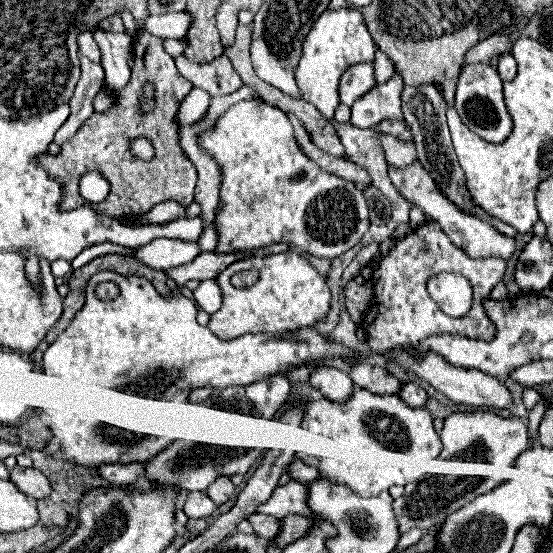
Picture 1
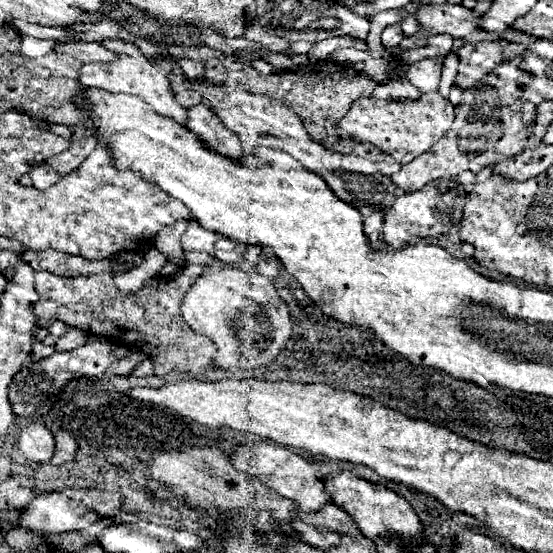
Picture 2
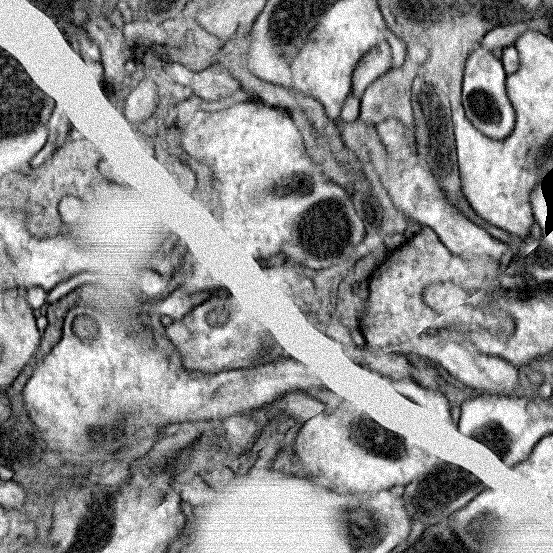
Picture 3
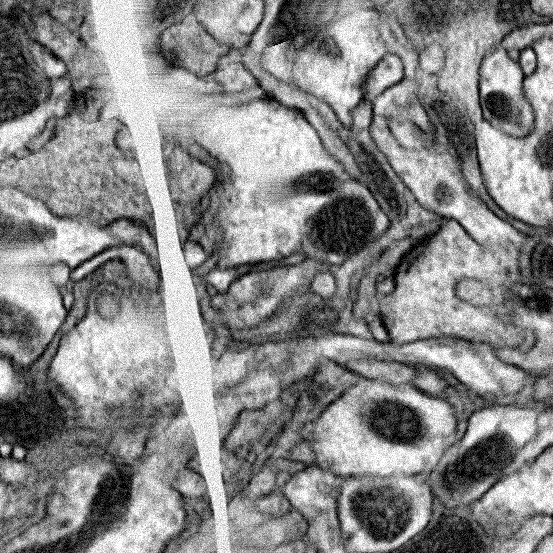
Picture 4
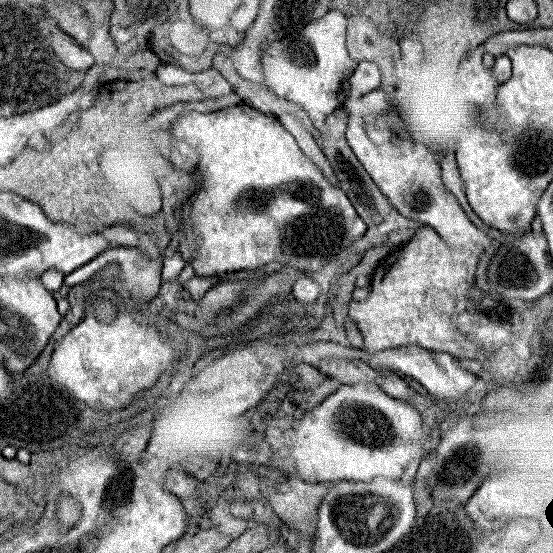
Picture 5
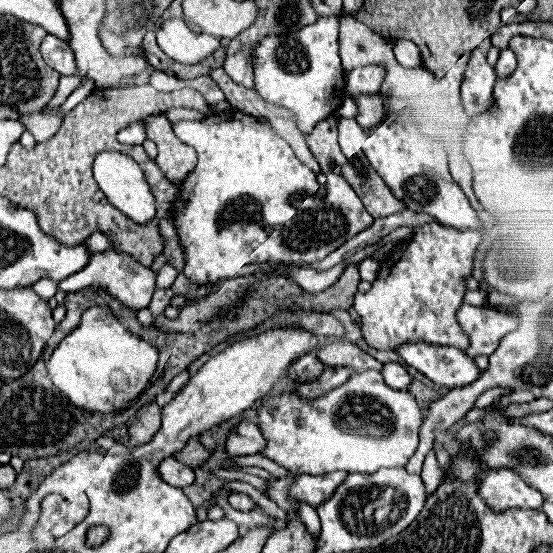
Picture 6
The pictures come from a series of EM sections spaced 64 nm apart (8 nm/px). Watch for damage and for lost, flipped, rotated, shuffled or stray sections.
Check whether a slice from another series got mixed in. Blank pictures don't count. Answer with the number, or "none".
2

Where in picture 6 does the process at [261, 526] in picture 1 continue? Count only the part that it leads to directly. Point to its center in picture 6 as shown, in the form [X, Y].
[241, 502]

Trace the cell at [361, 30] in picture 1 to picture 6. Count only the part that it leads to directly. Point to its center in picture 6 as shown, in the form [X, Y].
[302, 72]

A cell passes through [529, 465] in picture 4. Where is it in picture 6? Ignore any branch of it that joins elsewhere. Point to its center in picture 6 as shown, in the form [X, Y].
[502, 490]

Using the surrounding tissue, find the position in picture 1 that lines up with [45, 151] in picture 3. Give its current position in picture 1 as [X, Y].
[68, 124]

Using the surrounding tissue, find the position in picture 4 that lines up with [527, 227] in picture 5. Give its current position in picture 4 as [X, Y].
[551, 219]

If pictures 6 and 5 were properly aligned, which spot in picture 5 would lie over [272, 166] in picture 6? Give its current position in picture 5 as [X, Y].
[278, 159]

